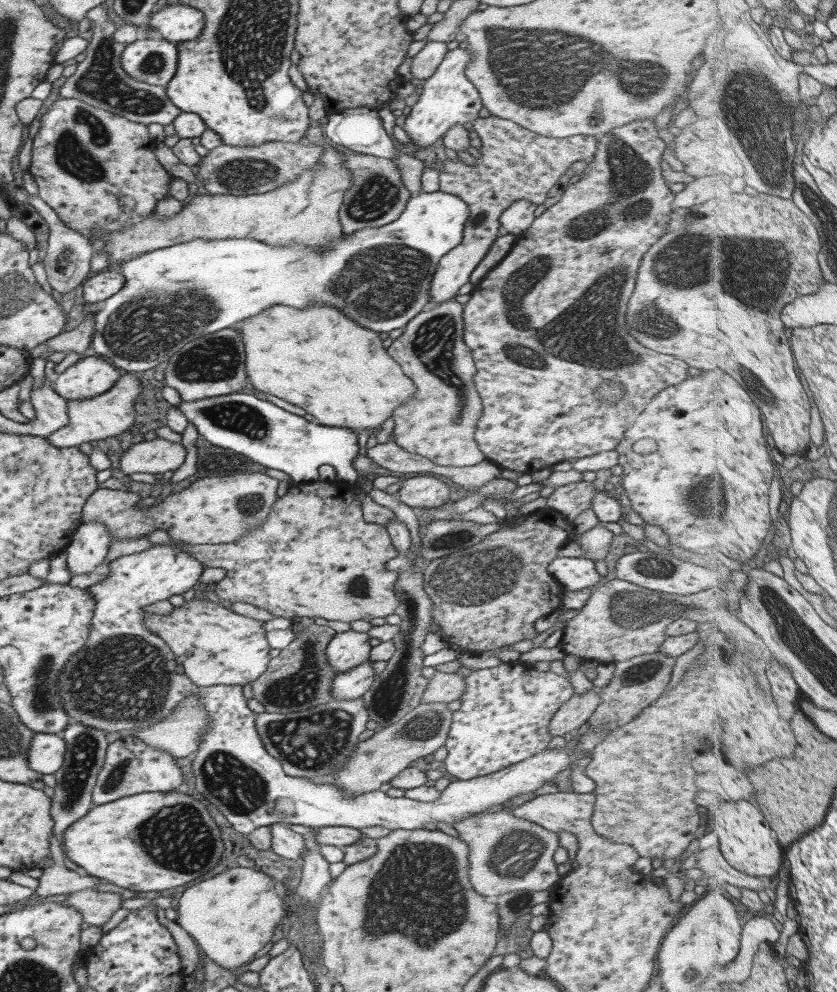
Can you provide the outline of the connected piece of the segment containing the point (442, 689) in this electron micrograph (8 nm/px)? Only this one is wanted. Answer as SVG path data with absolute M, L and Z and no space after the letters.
M435 673L428 680L422 692L420 703L445 703L457 700L464 691L465 681L462 675L455 673Z

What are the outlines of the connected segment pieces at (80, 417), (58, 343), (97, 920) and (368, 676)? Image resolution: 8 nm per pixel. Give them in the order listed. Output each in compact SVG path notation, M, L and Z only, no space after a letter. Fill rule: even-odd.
M127 372L119 377L114 385L97 396L91 396L89 399L73 400L66 402L68 423L55 432L48 434L46 439L57 448L78 447L83 442L91 440L101 440L120 434L127 430L133 422L132 404L136 398L139 398L141 385L137 381L137 373Z
M95 313L87 315L74 330L69 332L64 331L43 342L41 345L35 346L33 349L29 350L29 355L33 359L45 357L52 352L63 352L63 354L74 352L79 355L83 350L87 350L93 332L95 332L94 316Z
M90 889L69 894L62 904L70 905L81 915L82 922L101 926L119 908L122 901L119 892L97 892Z
M370 660L353 667L351 670L335 674L331 681L332 700L353 700L359 698L373 682L373 669Z

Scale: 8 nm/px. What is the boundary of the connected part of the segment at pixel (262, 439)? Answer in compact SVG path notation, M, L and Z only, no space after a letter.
M227 393L221 396L197 400L189 403L179 403L175 406L188 422L196 426L197 432L207 442L216 447L229 448L245 458L265 466L281 470L291 478L292 483L307 483L318 481L318 470L321 464L333 467L337 482L355 484L358 473L351 466L353 458L364 451L357 445L357 432L345 427L326 427L314 421L307 422L274 406L271 402L259 400L255 395L248 393Z

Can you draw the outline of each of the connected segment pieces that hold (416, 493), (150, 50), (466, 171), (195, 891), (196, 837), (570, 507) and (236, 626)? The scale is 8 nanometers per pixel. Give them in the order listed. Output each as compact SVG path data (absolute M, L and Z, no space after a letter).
M417 474L414 476L406 476L401 479L401 487L397 490L399 500L408 507L414 510L419 509L435 509L436 506L441 506L447 500L455 496L455 489L447 486L445 483L439 481L429 474Z
M138 37L122 49L120 64L133 80L165 88L177 67L176 44L159 37Z
M490 115L489 117L477 117L472 122L472 130L477 133L481 145L479 154L481 157L476 160L474 167L468 167L461 161L451 161L447 159L443 165L438 168L438 190L458 196L465 204L469 211L464 229L462 230L462 239L457 246L454 246L447 254L444 254L438 260L435 274L429 287L428 307L444 301L453 299L457 295L457 290L469 281L471 272L477 266L477 263L483 258L487 250L499 232L498 216L503 209L511 204L514 200L525 199L534 205L542 204L547 194L547 190L557 182L561 174L569 168L570 164L577 160L588 161L596 151L596 138L594 136L573 135L546 137L535 132L531 132L514 122L497 118Z
M233 867L227 869L227 871L223 871L213 876L213 878L207 878L207 880L203 880L203 882L199 882L199 884L195 884L195 886L191 886L191 888L187 888L181 894L179 900L177 900L177 908L175 908L177 912L177 916L174 921L183 929L185 932L193 939L193 942L196 944L198 948L201 948L203 954L215 962L215 964L221 966L225 970L235 970L235 974L239 972L236 968L241 968L241 972L243 970L247 970L248 962L253 960L253 955L255 952L259 952L269 940L273 936L273 928L275 928L275 924L279 923L283 920L283 902L279 899L278 894L278 886L273 882L273 879L262 872L257 872L251 868L243 868L243 867Z
M143 792L105 804L93 805L87 815L63 831L61 843L65 844L66 857L74 862L80 871L94 876L93 878L103 879L117 890L127 889L151 895L181 886L211 870L223 852L221 834L222 830L211 819L206 807L191 796L179 792L163 792L163 794Z
M592 482L567 483L555 488L547 498L547 506L550 506L551 510L555 509L558 513L565 515L566 519L571 522L575 514L590 508L596 492Z
M195 594L193 601L172 607L167 614L147 612L144 625L167 643L177 668L196 687L244 685L259 679L270 660L266 633L262 622L232 612L228 604Z

